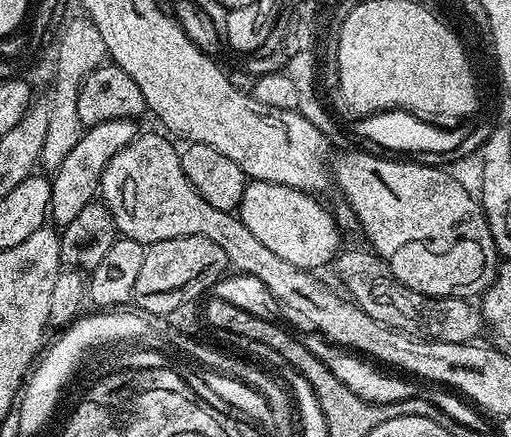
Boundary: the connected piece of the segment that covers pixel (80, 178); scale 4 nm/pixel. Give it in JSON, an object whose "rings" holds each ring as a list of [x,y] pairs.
{"rings":[[[118,119],[117,121],[105,121],[101,125],[93,125],[86,128],[82,137],[69,149],[65,158],[58,160],[55,175],[50,176],[51,181],[51,206],[49,219],[52,224],[65,228],[80,213],[85,205],[96,202],[99,195],[99,182],[103,176],[105,165],[118,151],[129,141],[133,141],[137,134],[136,120]]]}

